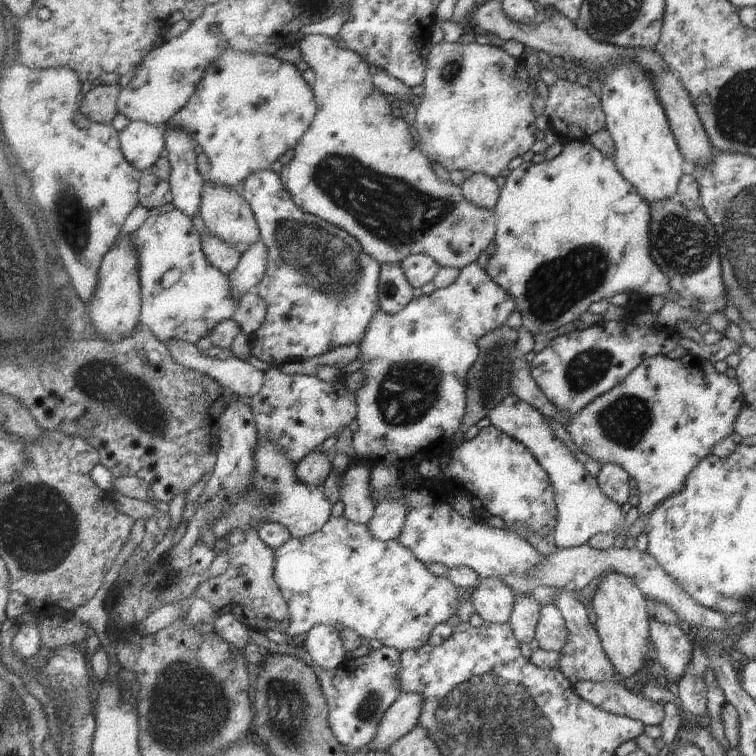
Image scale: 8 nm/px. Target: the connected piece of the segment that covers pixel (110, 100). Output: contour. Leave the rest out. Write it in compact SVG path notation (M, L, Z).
M99 85L83 98L80 112L93 123L110 124L118 116L118 101L121 86Z

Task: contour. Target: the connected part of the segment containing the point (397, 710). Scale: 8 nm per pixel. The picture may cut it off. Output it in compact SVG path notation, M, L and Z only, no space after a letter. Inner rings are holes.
M417 692L403 693L379 724L379 732L373 740L376 750L387 752L397 740L412 732L418 726L421 712L423 696Z

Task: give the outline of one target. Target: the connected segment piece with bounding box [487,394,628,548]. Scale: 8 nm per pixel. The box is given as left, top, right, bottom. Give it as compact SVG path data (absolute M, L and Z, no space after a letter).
M509 394L503 402L491 406L487 417L490 423L503 432L522 441L538 458L539 464L546 469L555 488L555 500L558 501L559 518L555 530L555 543L560 548L574 548L582 546L595 534L613 534L613 538L625 536L627 528L623 525L624 517L620 506L608 500L603 492L597 488L595 479L589 476L575 458L567 450L567 446L555 436L553 428L547 424L543 414L531 404L524 402L519 396Z

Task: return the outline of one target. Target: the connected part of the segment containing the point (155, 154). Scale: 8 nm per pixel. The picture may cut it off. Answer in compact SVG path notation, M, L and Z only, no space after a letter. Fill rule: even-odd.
M132 121L119 136L123 156L141 172L150 171L166 149L165 131L147 122Z

